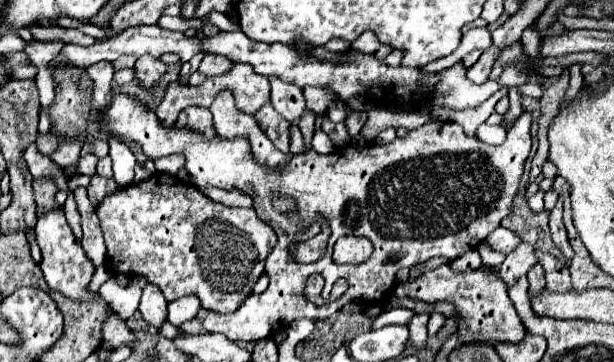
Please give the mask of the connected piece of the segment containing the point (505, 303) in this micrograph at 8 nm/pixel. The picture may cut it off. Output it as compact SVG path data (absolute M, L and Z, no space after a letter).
M447 263L447 265L441 265L437 269L423 273L413 283L403 283L401 287L397 285L395 293L397 297L409 295L427 303L437 303L437 301L453 303L461 343L517 343L527 333L515 311L513 301L509 299L507 285L499 277L499 273L493 271L491 267L457 273Z

